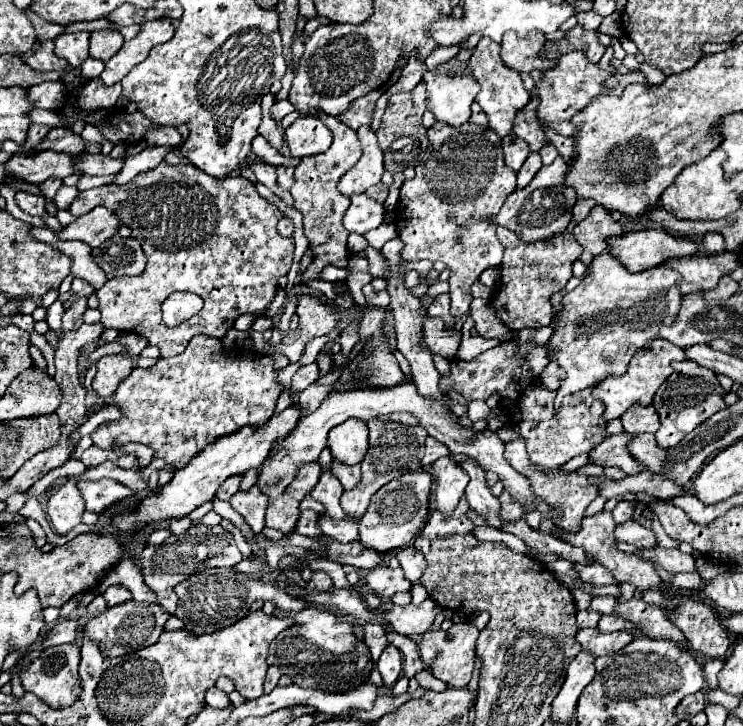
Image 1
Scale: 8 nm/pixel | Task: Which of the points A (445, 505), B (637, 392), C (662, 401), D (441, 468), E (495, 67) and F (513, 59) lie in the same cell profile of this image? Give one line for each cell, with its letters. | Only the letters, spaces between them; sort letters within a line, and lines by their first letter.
A D
B
C
E
F

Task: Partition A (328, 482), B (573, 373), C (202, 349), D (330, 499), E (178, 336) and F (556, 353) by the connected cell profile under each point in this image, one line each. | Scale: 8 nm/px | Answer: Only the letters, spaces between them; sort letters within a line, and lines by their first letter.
A D
B F
C
E

